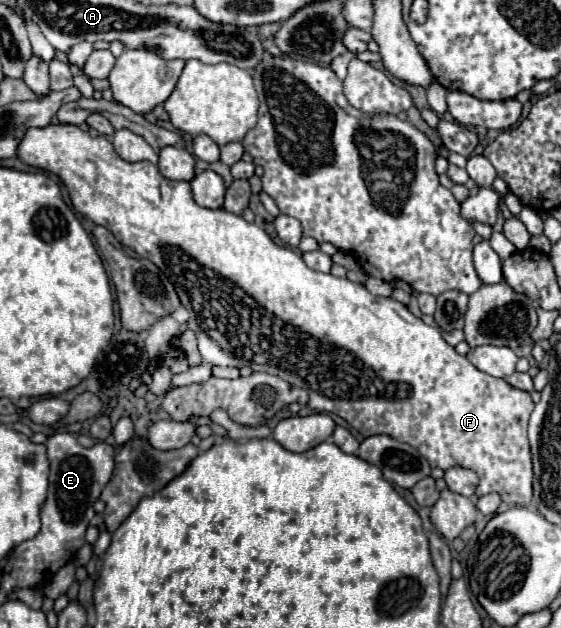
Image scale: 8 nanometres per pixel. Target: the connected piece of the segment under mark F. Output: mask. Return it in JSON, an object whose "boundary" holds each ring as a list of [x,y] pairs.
{"boundary":[[[49,124],[43,128],[29,128],[25,132],[25,136],[21,138],[19,146],[17,146],[17,156],[19,160],[23,160],[29,166],[53,172],[61,178],[61,182],[67,186],[69,196],[71,196],[71,204],[73,208],[83,214],[85,218],[93,220],[99,226],[105,226],[107,230],[111,230],[111,234],[123,244],[129,246],[131,250],[135,250],[139,256],[151,260],[153,264],[157,264],[167,276],[169,280],[173,280],[177,294],[181,296],[183,306],[189,312],[189,328],[195,332],[197,336],[197,344],[199,344],[199,352],[203,362],[211,364],[211,366],[233,366],[233,368],[241,368],[241,366],[249,366],[255,372],[267,372],[273,376],[279,376],[281,380],[293,384],[293,386],[301,386],[303,390],[307,390],[309,394],[309,408],[313,408],[315,412],[333,412],[337,416],[341,416],[343,420],[347,420],[355,430],[359,430],[363,436],[373,436],[373,434],[387,434],[393,436],[395,440],[401,440],[405,444],[411,444],[413,448],[417,448],[421,452],[421,456],[427,458],[431,468],[453,468],[453,466],[463,466],[463,468],[471,468],[479,474],[481,478],[481,494],[489,494],[489,492],[497,492],[501,496],[501,500],[509,506],[527,506],[533,500],[533,464],[531,464],[531,450],[529,450],[529,440],[527,440],[527,422],[529,422],[529,414],[533,412],[533,400],[531,394],[519,388],[513,388],[507,380],[503,378],[495,378],[487,372],[477,370],[465,356],[457,354],[453,346],[449,346],[441,332],[435,326],[425,324],[421,318],[415,318],[407,306],[403,306],[401,302],[393,300],[393,298],[381,298],[381,296],[373,296],[371,292],[367,292],[367,288],[363,284],[351,282],[347,278],[337,278],[333,274],[323,274],[323,272],[315,272],[311,268],[305,266],[305,262],[301,260],[299,254],[295,254],[289,248],[281,248],[277,244],[273,244],[273,240],[267,236],[267,232],[255,224],[245,222],[241,216],[231,214],[227,210],[211,210],[211,208],[201,208],[191,194],[191,186],[189,182],[175,182],[169,180],[165,176],[159,174],[159,168],[151,162],[127,162],[123,160],[113,144],[105,138],[105,136],[91,136],[89,132],[81,130],[75,124]]]}

